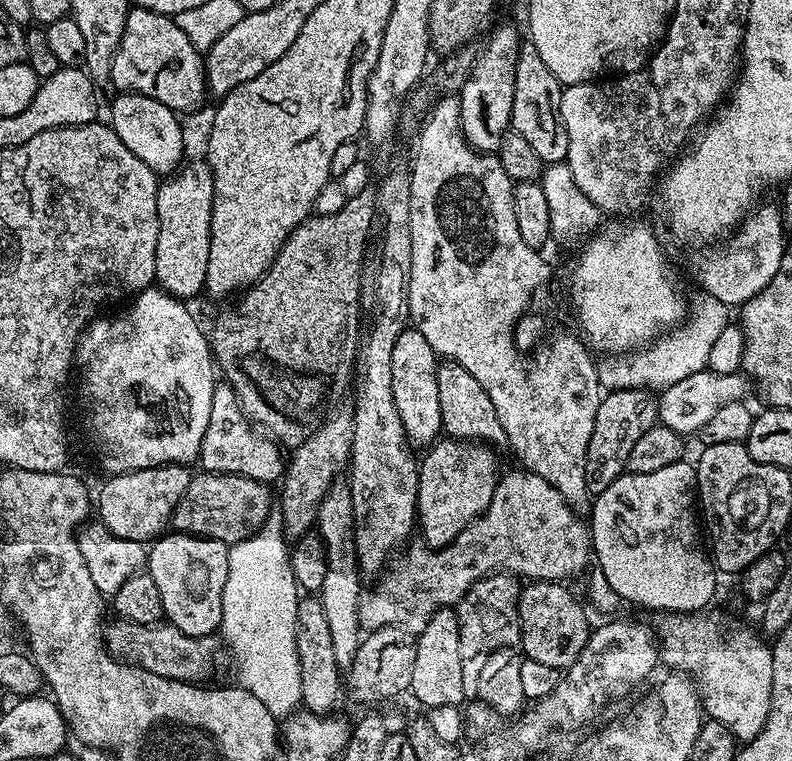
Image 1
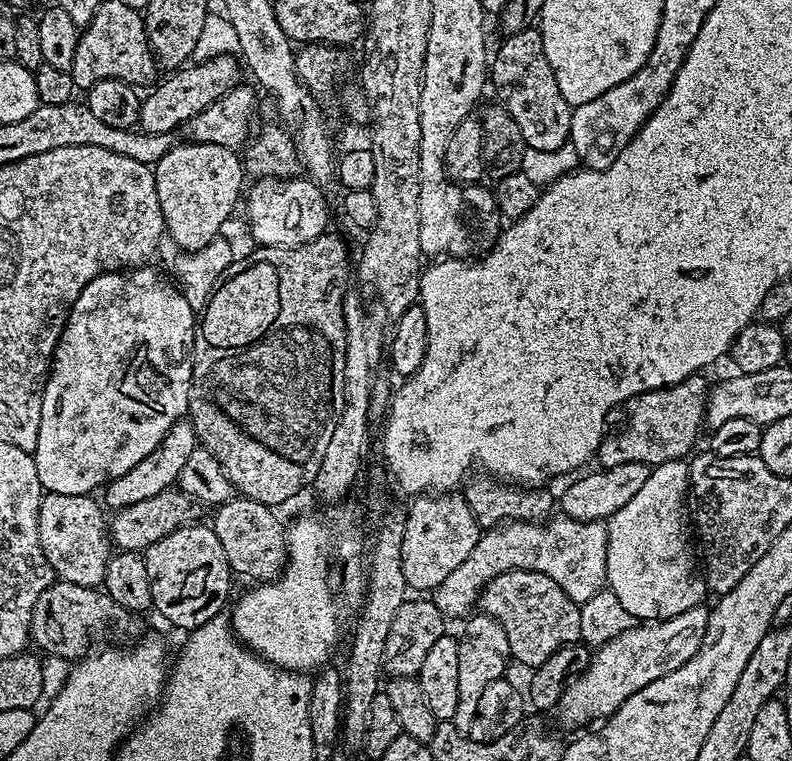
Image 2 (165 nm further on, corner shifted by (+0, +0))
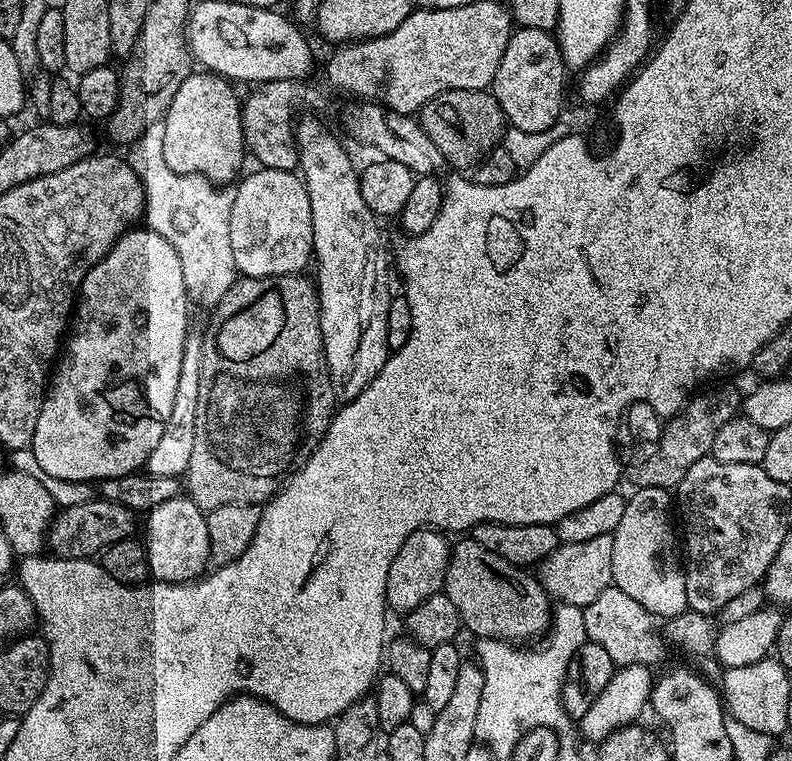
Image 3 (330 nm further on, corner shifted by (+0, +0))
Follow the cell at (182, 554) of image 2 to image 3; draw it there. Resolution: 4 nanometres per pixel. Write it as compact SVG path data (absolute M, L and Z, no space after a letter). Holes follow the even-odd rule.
M187 494L170 498L170 502L162 502L162 506L154 506L147 512L146 520L148 525L144 528L142 543L153 581L161 584L191 584L205 575L210 564L210 534L206 530L208 517Z

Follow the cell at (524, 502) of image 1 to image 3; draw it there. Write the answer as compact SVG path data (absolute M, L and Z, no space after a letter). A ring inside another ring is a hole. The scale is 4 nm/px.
M611 535L591 538L586 542L560 544L538 565L538 579L553 601L585 608L613 585L612 563L614 542Z

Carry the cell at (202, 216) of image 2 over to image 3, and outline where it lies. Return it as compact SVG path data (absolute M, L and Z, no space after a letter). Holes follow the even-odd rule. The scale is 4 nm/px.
M193 70L178 86L178 94L174 94L174 102L170 102L162 121L162 154L170 170L199 172L222 186L237 179L236 171L246 161L246 149L240 121L242 100L232 88L233 81L207 70Z

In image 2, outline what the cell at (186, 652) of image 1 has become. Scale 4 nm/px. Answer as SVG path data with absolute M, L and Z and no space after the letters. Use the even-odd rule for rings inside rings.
M57 579L49 588L42 590L38 602L34 602L30 640L41 648L41 653L53 652L67 662L76 662L89 655L91 644L125 616L124 609L119 608L99 587L74 586L74 582Z

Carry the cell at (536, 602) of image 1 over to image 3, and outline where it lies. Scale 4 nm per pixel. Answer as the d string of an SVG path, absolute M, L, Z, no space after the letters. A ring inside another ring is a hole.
M470 538L457 540L448 553L442 592L454 602L461 625L481 640L502 640L515 646L535 641L535 636L543 637L549 630L554 604L539 579L533 573L531 576L531 571L506 562L506 558L490 554Z

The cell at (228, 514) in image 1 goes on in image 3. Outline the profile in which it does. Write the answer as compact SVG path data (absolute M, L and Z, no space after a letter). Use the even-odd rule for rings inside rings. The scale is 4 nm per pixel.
M103 498L95 499L72 504L69 508L61 507L53 516L46 544L59 559L82 560L99 557L110 546L114 546L114 542L127 540L135 533L132 531L136 528L137 517L131 508Z

